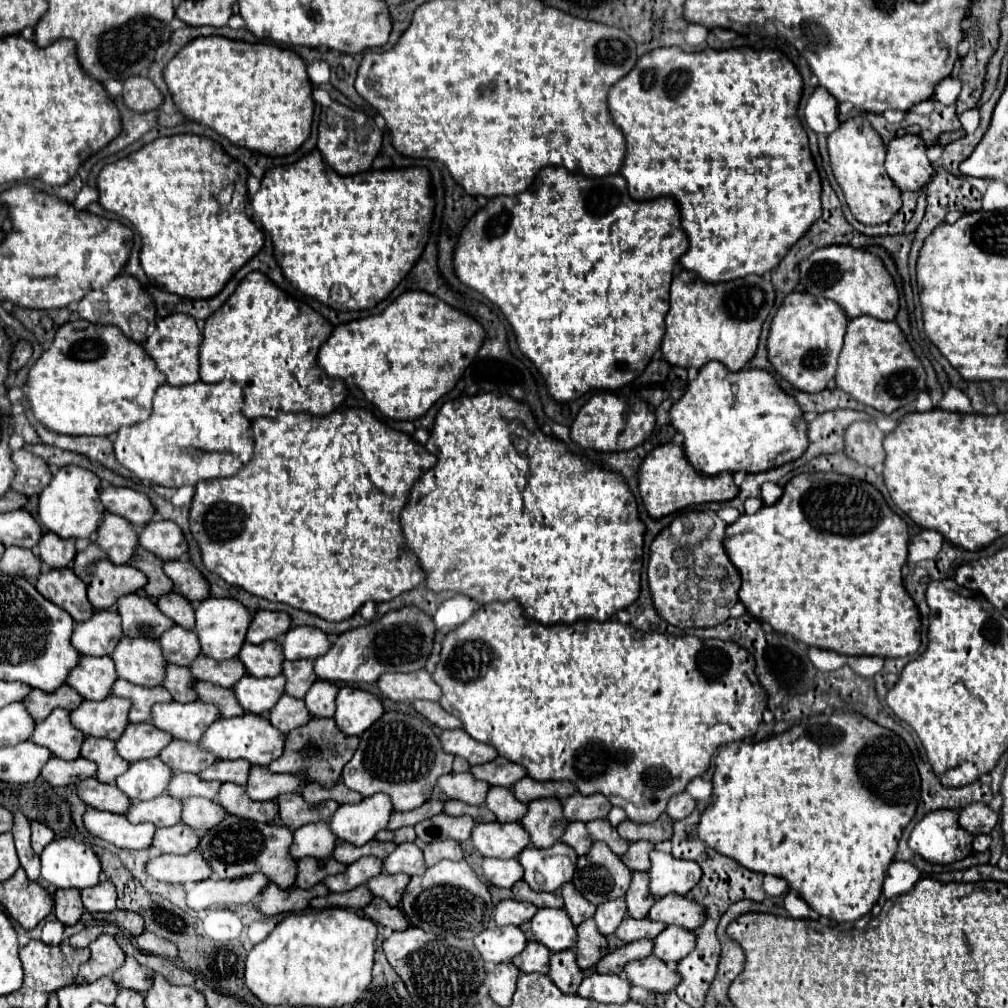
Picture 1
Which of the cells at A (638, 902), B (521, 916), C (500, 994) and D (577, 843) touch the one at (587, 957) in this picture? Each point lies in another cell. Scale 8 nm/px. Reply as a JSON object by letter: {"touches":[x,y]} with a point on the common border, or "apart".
{"A":"apart","B":"apart","C":"apart","D":"apart"}

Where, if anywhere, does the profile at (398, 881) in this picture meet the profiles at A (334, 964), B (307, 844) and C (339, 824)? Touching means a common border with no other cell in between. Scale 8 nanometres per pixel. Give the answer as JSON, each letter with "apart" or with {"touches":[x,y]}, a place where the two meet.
{"A":"apart","B":"apart","C":"apart"}

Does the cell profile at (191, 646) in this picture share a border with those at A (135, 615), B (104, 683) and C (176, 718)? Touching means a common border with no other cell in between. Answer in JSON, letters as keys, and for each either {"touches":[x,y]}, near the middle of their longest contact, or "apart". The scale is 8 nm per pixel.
{"A":{"touches":[166,631]},"B":"apart","C":"apart"}

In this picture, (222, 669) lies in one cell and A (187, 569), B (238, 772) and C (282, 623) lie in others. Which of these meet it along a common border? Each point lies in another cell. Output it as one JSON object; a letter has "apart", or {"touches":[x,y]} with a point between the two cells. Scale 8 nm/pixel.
{"A":"apart","B":"apart","C":"apart"}

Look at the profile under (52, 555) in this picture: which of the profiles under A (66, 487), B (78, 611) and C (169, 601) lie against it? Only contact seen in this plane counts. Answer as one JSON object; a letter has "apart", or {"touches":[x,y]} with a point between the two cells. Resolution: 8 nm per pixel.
{"A":{"touches":[61,536]},"B":{"touches":[59,568]},"C":"apart"}

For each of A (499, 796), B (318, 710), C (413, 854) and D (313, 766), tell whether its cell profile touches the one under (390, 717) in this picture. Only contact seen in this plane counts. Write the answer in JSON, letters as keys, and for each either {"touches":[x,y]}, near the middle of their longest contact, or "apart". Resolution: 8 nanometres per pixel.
{"A":"apart","B":"apart","C":"apart","D":{"touches":[351,758]}}

